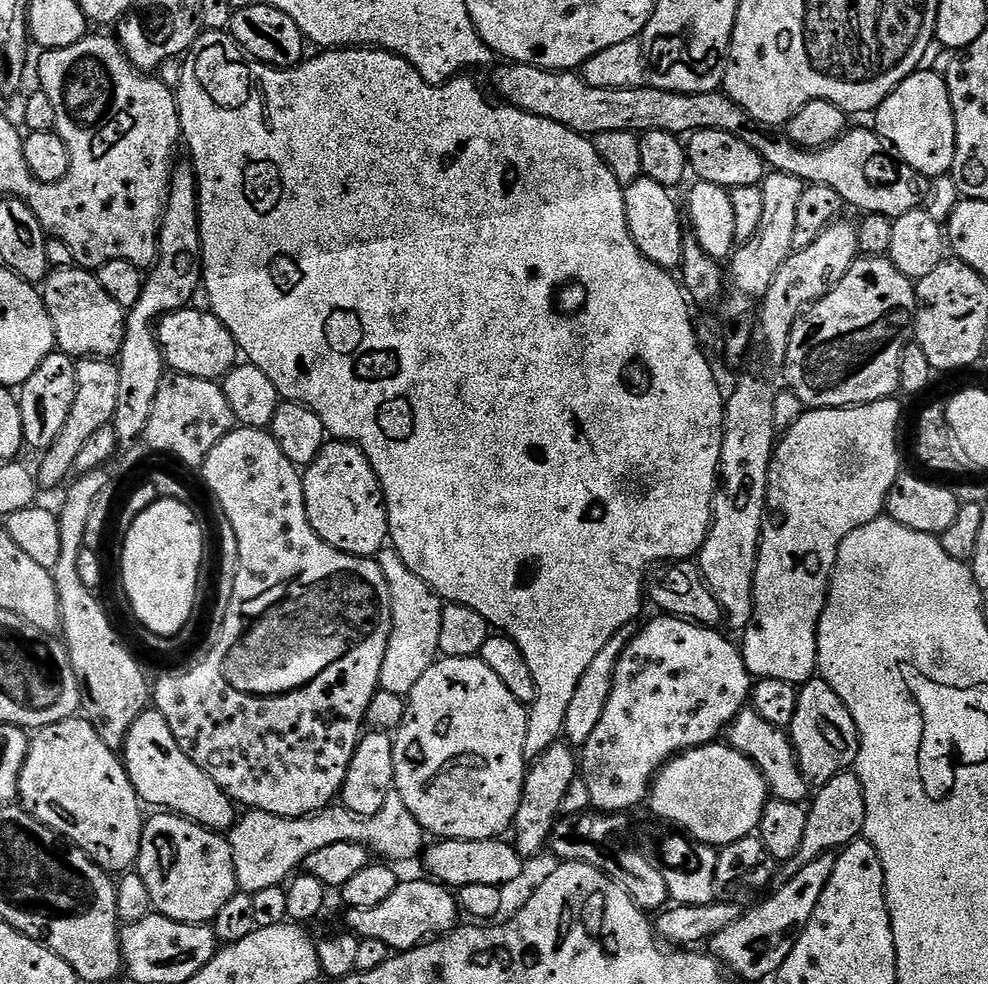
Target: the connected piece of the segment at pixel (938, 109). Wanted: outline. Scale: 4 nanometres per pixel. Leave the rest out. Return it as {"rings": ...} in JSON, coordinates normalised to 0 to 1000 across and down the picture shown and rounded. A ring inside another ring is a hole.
{"rings":[[[935,72],[924,73],[891,105],[891,109],[885,114],[885,119],[887,118],[885,130],[910,157],[911,162],[925,169],[925,173],[929,173],[932,179],[946,181],[963,176],[968,151],[968,129],[966,128],[966,112],[962,108],[962,96],[954,76],[950,72],[948,74]]]}

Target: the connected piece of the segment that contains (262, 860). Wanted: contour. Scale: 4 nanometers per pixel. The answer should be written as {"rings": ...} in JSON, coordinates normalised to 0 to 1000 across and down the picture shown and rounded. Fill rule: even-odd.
{"rings":[[[399,803],[391,811],[391,819],[378,829],[363,829],[347,819],[333,819],[317,829],[289,831],[269,827],[256,821],[248,824],[239,836],[231,842],[229,853],[240,891],[259,894],[270,882],[303,883],[318,864],[326,860],[338,860],[338,856],[358,856],[372,863],[378,871],[389,876],[417,874],[426,869],[431,861],[429,840],[411,823],[411,815]],[[248,828],[248,829],[247,829]]]}

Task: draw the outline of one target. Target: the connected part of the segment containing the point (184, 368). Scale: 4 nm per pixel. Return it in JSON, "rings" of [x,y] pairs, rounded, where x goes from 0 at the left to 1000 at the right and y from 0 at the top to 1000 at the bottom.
{"rings":[[[189,312],[166,321],[158,330],[158,346],[166,361],[167,371],[184,382],[222,387],[241,369],[238,343],[214,316],[201,317],[200,314]]]}

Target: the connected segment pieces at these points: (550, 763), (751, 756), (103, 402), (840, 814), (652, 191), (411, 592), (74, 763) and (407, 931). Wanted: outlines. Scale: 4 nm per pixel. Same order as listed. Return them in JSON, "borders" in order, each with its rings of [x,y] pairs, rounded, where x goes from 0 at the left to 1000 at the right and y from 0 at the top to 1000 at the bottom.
{"borders":[[[[568,754],[557,758],[553,766],[533,777],[530,787],[530,802],[524,819],[524,827],[520,838],[520,857],[526,869],[531,872],[543,870],[552,865],[553,859],[559,853],[559,840],[568,832],[569,811],[580,804],[581,796],[585,793],[585,768],[574,755]]],[[[754,717],[742,730],[735,741],[735,752],[743,763],[750,764],[759,774],[765,776],[767,784],[773,788],[778,806],[784,812],[805,817],[814,817],[819,812],[820,799],[816,791],[812,791],[812,783],[806,773],[801,747],[793,740],[779,738],[779,734],[775,734],[775,730],[771,730],[765,720]]],[[[91,362],[77,366],[77,399],[75,413],[71,413],[71,425],[67,425],[67,433],[50,455],[44,460],[38,475],[38,488],[41,493],[57,496],[76,477],[79,461],[88,447],[99,437],[110,434],[115,425],[115,417],[119,413],[119,376],[120,369],[113,364]]],[[[859,783],[840,791],[840,795],[836,795],[821,810],[817,822],[816,852],[812,852],[812,864],[808,864],[808,868],[804,868],[804,872],[793,879],[795,891],[808,888],[812,880],[824,876],[824,872],[845,867],[862,855],[871,853],[877,835],[877,811],[869,789]]],[[[651,177],[632,191],[634,226],[640,245],[644,247],[646,254],[650,254],[650,258],[667,272],[684,274],[690,266],[694,228],[690,223],[689,212],[688,215],[684,212],[684,203],[680,199],[683,198],[674,189]]],[[[390,555],[380,566],[381,574],[387,579],[387,587],[391,587],[391,596],[395,596],[395,624],[397,639],[391,657],[391,669],[387,669],[387,685],[385,699],[395,705],[403,705],[412,709],[423,697],[423,689],[435,681],[445,667],[443,644],[447,644],[447,620],[450,611],[446,610],[437,597],[433,595],[407,567],[400,557]]],[[[88,730],[55,734],[31,749],[28,769],[20,788],[18,813],[28,826],[82,862],[100,882],[110,888],[124,888],[142,873],[142,857],[148,832],[143,811],[132,795],[124,771],[113,764],[103,750],[99,750],[99,742],[95,742]]],[[[436,892],[428,893],[406,893],[399,909],[395,909],[395,913],[391,913],[391,917],[386,917],[384,921],[374,921],[374,925],[351,924],[351,942],[359,950],[387,957],[402,968],[414,967],[434,953],[444,953],[450,947],[457,946],[463,942],[465,935],[462,934],[467,934],[468,931],[463,912],[450,899],[442,898]]]]}

